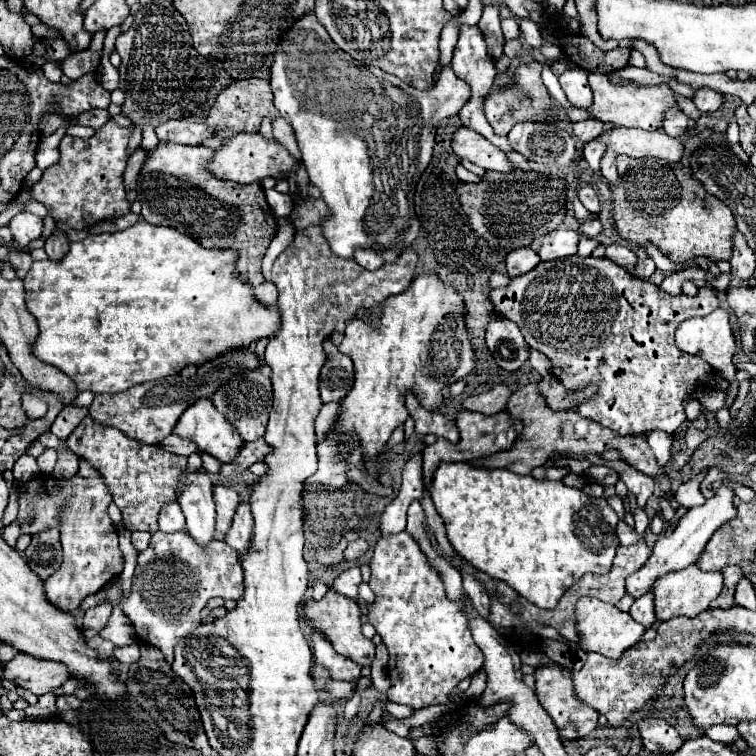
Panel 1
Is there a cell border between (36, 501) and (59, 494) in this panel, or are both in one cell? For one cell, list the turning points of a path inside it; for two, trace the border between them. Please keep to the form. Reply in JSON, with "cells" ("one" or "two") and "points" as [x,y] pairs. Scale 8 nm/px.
{"cells":"one","points":[[48,501]]}

